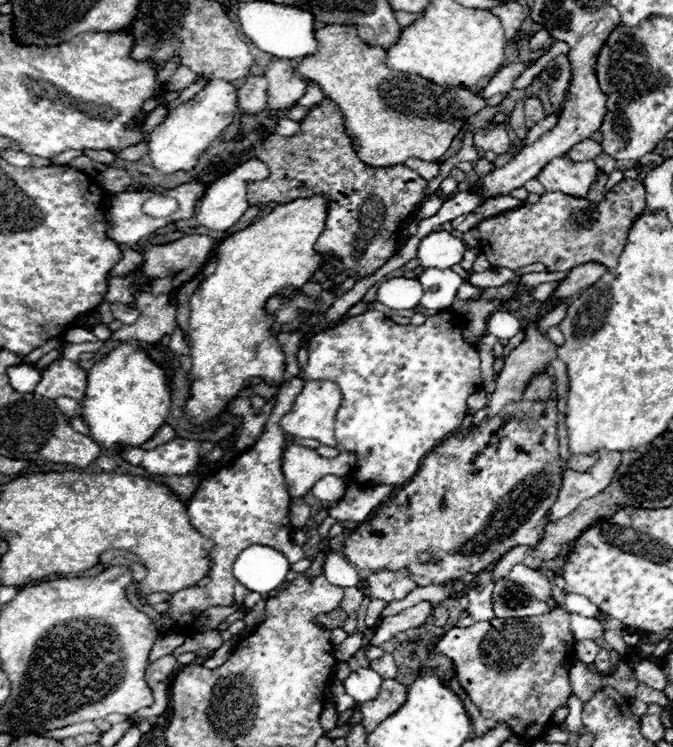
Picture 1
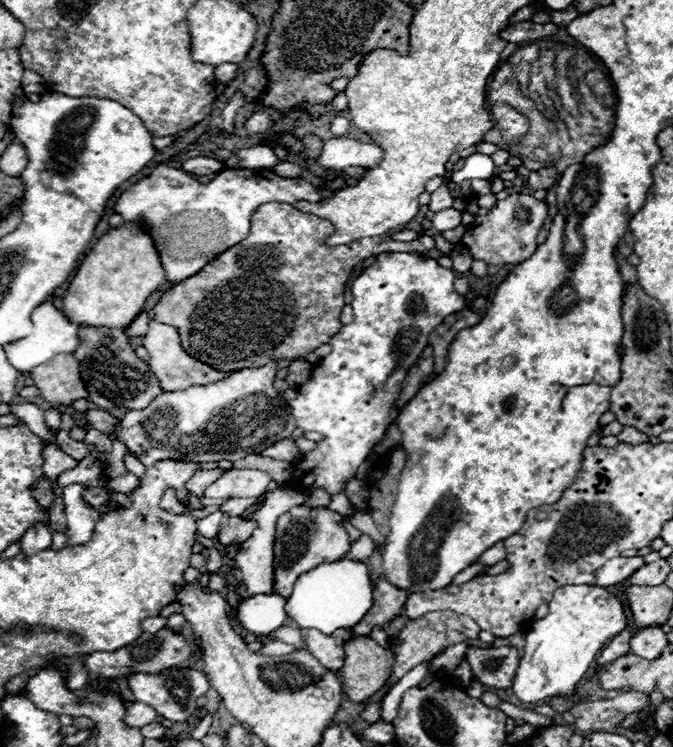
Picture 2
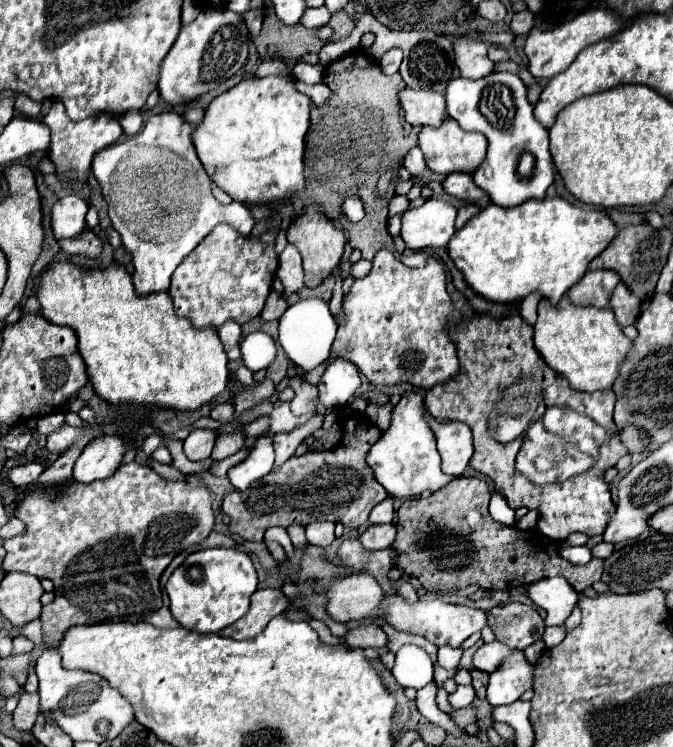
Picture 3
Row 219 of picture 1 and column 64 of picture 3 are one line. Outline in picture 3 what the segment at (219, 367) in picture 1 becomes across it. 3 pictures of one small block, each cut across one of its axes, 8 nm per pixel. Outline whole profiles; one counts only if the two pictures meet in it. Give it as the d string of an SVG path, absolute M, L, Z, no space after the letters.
M68 262L52 264L52 268L42 274L38 300L42 304L42 314L52 324L68 326L76 332L78 350L88 366L88 378L94 386L94 392L110 404L140 404L148 408L194 412L204 404L210 404L212 398L227 388L229 359L216 330L210 326L194 328L186 316L178 316L174 312L170 294L166 292L138 296L130 274L118 264L92 272Z

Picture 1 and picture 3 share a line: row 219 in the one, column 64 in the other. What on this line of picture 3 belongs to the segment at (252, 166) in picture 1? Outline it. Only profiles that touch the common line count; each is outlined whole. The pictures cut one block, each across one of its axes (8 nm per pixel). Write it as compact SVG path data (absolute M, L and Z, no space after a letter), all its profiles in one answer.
M76 194L60 198L52 208L52 230L54 238L72 240L78 238L84 230L84 216L88 212L88 204Z

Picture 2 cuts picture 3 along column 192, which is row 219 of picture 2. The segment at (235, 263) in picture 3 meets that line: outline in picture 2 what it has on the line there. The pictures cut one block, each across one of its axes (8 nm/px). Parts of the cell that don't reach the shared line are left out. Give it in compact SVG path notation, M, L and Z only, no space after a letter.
M268 202L260 206L250 218L248 238L218 254L204 270L178 282L172 290L164 292L154 306L154 320L172 324L180 332L182 348L196 360L224 372L242 368L260 368L270 360L294 360L310 354L320 344L328 344L330 336L340 330L340 312L344 302L344 288L352 268L382 252L426 252L436 248L432 236L420 236L412 242L396 242L388 234L380 238L368 238L346 246L326 246L324 238L334 232L332 224L324 218L300 212L292 204Z

